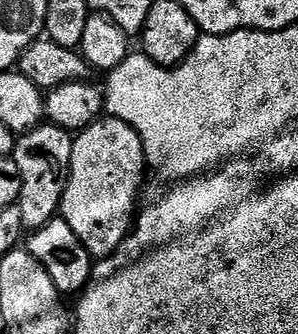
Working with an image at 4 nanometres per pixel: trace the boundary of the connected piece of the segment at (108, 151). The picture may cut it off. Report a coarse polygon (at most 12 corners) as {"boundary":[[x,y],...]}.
{"boundary":[[132,125],[74,135],[60,215],[95,260],[129,237],[148,179]]}

